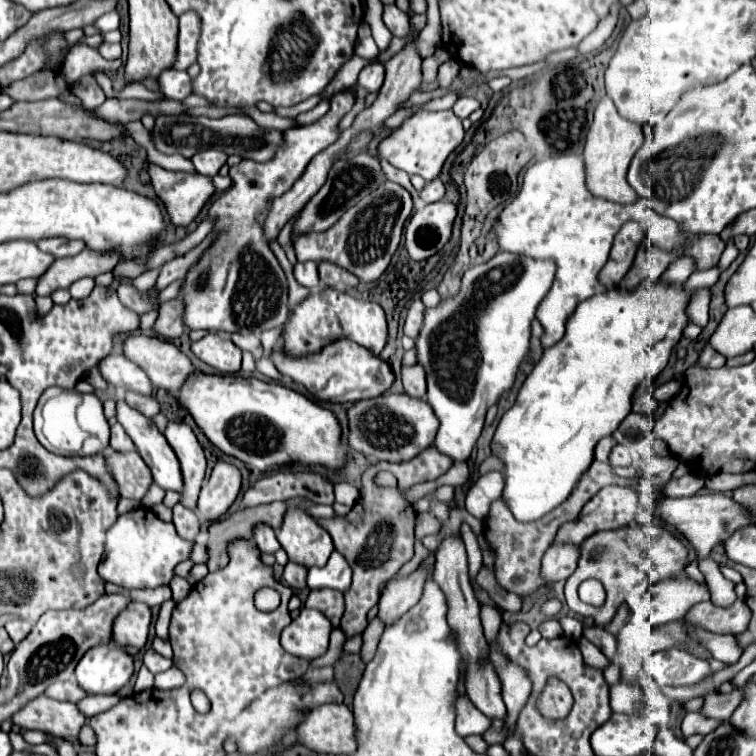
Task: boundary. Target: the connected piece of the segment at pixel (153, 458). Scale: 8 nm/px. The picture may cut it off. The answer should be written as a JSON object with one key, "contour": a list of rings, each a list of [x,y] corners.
{"contour":[[[118,400],[118,414],[116,414],[116,418],[118,418],[118,422],[124,426],[126,434],[132,438],[132,442],[134,442],[138,454],[142,456],[142,460],[146,462],[146,466],[150,468],[152,478],[154,478],[154,484],[158,484],[158,486],[160,486],[162,490],[166,490],[166,492],[172,490],[172,492],[178,492],[178,494],[180,494],[180,492],[184,490],[184,480],[182,480],[180,462],[178,462],[176,454],[174,454],[174,450],[170,448],[170,444],[166,442],[164,434],[156,428],[156,424],[154,424],[150,418],[146,418],[144,414],[140,414],[138,410],[130,408],[124,400]]]}

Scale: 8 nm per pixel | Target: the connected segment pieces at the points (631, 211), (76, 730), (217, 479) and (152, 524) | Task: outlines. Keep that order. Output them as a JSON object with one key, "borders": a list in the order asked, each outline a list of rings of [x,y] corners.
{"borders":[[[[580,154],[544,158],[526,170],[520,194],[498,214],[490,232],[496,236],[500,252],[512,252],[532,260],[552,260],[556,264],[554,284],[536,314],[546,332],[542,336],[546,348],[562,340],[566,320],[578,302],[610,290],[600,282],[598,274],[608,260],[616,234],[630,220],[640,224],[652,246],[692,258],[696,270],[714,268],[726,248],[726,242],[718,234],[690,234],[672,218],[656,214],[646,198],[624,206],[594,196],[586,186],[586,168]]],[[[44,694],[34,698],[26,710],[14,714],[14,720],[24,730],[44,730],[60,736],[68,742],[80,742],[80,730],[86,724],[86,716],[72,702],[60,702],[46,698]]],[[[218,462],[198,498],[196,510],[200,520],[208,524],[220,520],[236,500],[238,492],[240,492],[238,468],[226,462]]],[[[136,508],[118,516],[118,520],[106,532],[106,546],[102,554],[102,562],[98,566],[98,574],[116,586],[126,590],[134,588],[158,588],[170,584],[174,578],[176,564],[190,558],[194,542],[184,540],[174,524],[162,522],[152,510]]]]}

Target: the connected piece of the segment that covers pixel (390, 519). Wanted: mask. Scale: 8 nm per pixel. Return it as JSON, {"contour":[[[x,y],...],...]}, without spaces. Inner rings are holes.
{"contour":[[[364,474],[364,486],[360,490],[362,492],[360,500],[354,504],[354,508],[346,516],[318,518],[318,524],[328,530],[335,550],[346,556],[348,564],[354,570],[352,586],[344,592],[346,610],[344,610],[344,616],[340,620],[340,628],[344,630],[346,638],[358,636],[358,634],[362,634],[366,630],[366,626],[368,626],[368,612],[378,604],[378,598],[380,598],[380,584],[384,580],[388,580],[390,576],[394,576],[414,556],[414,510],[412,510],[412,504],[402,498],[398,488],[378,486],[374,482],[374,476],[376,474]]]}

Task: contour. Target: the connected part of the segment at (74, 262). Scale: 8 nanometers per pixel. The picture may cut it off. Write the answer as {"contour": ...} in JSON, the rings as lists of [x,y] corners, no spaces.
{"contour":[[[82,250],[70,258],[58,258],[54,266],[40,278],[36,286],[36,294],[52,294],[58,288],[70,288],[80,278],[96,278],[98,274],[110,272],[118,264],[118,258],[106,258],[106,254],[90,254],[90,250]]]}

